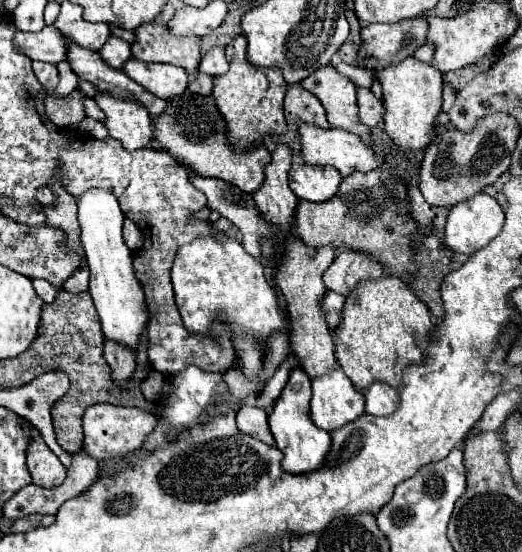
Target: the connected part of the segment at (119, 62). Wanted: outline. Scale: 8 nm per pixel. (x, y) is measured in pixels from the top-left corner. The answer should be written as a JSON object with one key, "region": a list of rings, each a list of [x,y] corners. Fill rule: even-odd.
{"region":[[[110,36],[104,44],[104,56],[108,56],[108,64],[110,66],[124,66],[124,62],[132,56],[130,54],[130,44],[122,38]]]}

